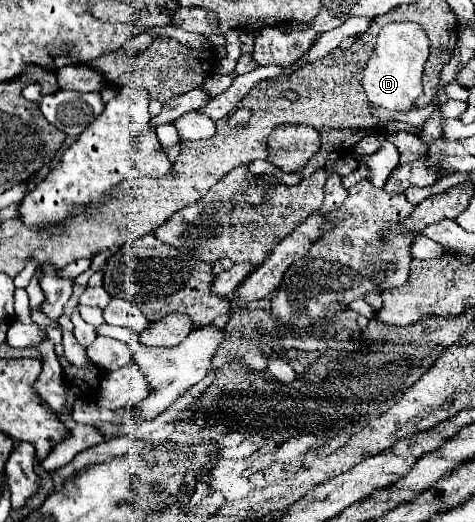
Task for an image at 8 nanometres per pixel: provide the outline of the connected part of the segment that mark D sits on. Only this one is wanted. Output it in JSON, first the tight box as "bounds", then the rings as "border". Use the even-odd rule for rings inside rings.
{"bounds":[361,23,429,111],"border":[[[391,23],[385,25],[377,37],[373,55],[367,61],[367,67],[361,71],[361,87],[367,93],[367,99],[373,105],[387,107],[391,111],[413,111],[417,97],[423,93],[421,73],[429,55],[429,45],[425,33],[415,23]]]}

